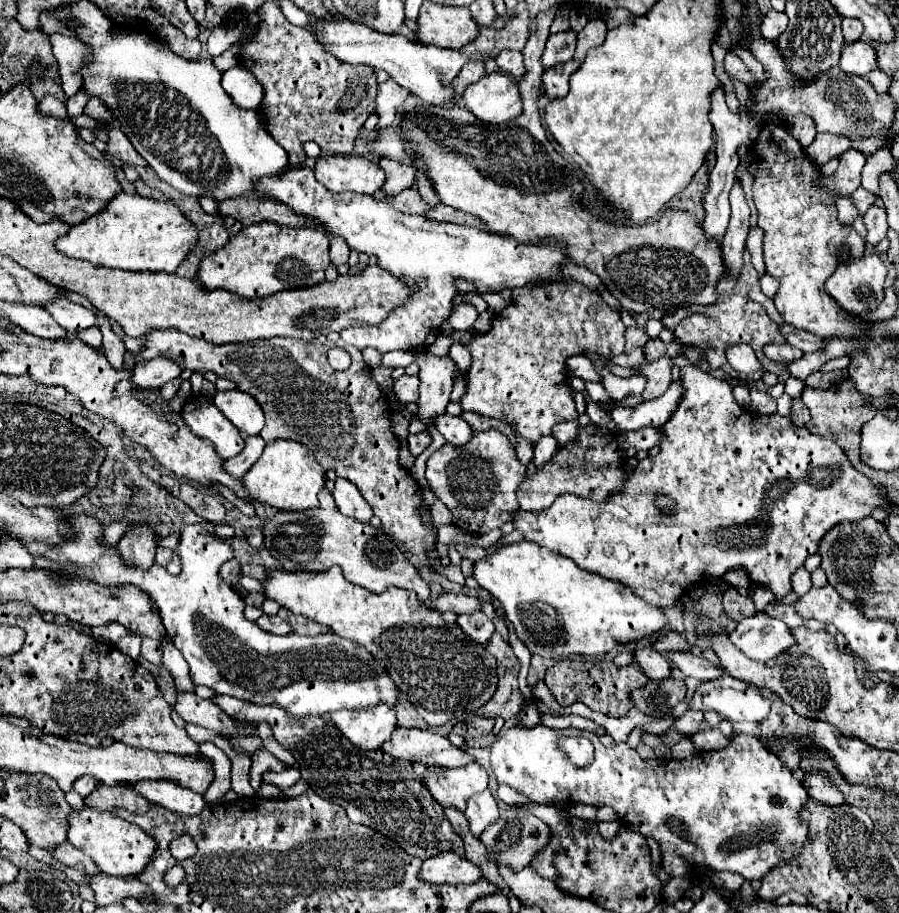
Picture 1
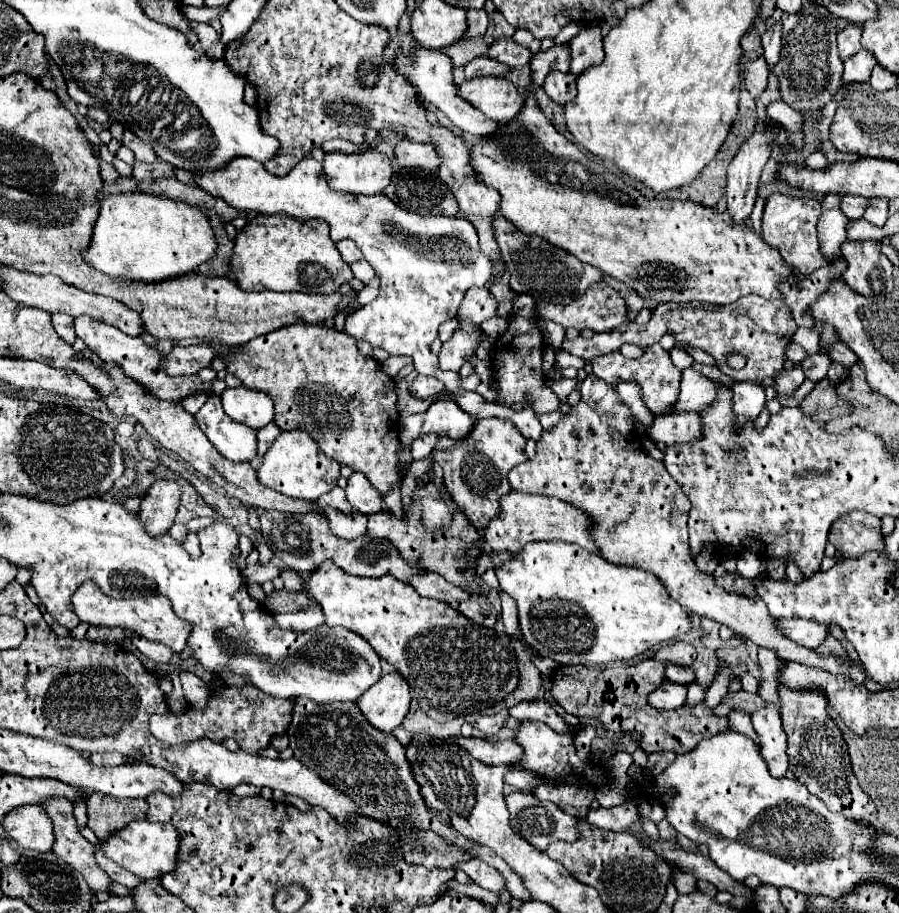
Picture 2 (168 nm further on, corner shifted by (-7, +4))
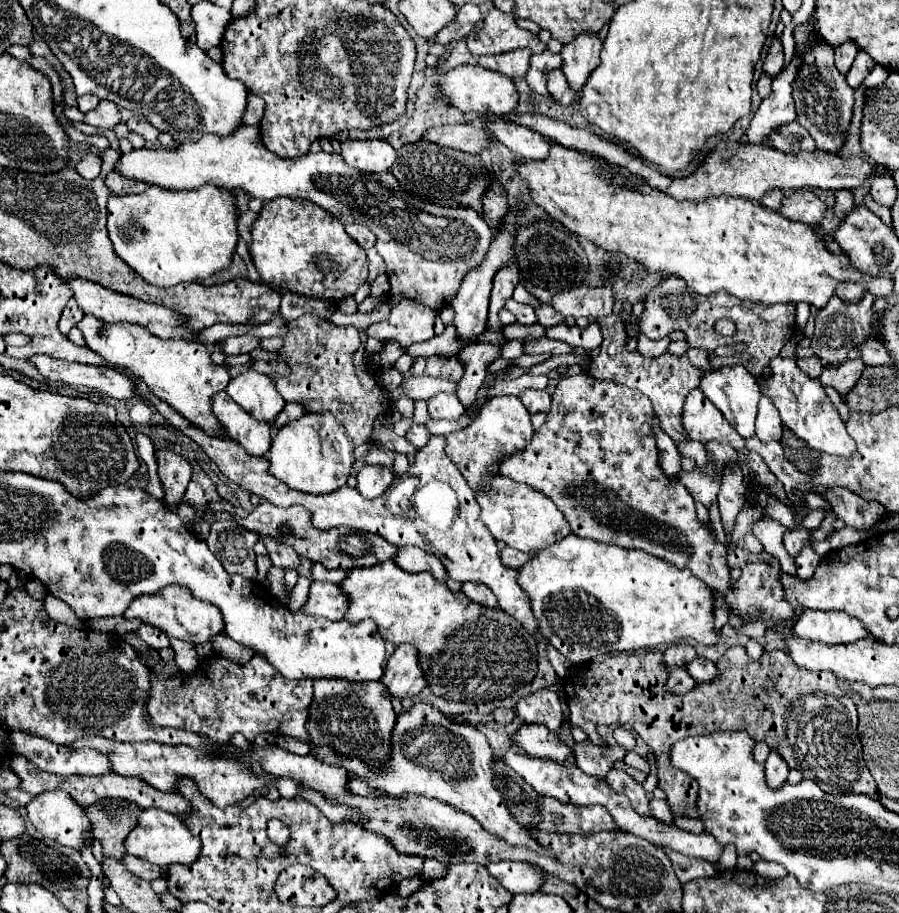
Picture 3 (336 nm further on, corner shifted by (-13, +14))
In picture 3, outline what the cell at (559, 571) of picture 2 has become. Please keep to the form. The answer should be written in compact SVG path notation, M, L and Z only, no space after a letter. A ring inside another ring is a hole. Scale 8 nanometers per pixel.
M566 535L562 541L548 545L548 549L540 549L540 553L518 569L518 585L530 597L538 631L572 663L590 661L596 655L612 651L664 647L682 639L694 639L702 645L714 645L718 641L712 591L694 577L690 569L678 569L646 551L628 551L616 545Z

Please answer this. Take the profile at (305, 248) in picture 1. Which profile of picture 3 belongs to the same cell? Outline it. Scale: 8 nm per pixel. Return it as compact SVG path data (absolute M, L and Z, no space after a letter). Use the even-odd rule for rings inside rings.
M306 199L266 201L252 225L250 255L260 279L266 285L280 285L286 291L306 297L340 301L354 295L368 279L368 259L344 231L344 225L326 209Z

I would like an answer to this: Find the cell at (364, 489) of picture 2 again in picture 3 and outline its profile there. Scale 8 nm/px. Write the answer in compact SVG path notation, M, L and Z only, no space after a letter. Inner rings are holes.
M364 465L356 479L358 479L356 489L360 491L360 495L368 497L368 499L376 499L376 497L380 497L392 485L394 475L386 467Z

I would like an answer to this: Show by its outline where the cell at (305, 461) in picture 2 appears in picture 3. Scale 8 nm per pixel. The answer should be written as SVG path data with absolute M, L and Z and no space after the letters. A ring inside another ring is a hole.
M306 413L304 417L280 427L268 451L270 473L288 487L304 493L332 493L346 485L354 465L354 445L344 431L344 425L330 413Z

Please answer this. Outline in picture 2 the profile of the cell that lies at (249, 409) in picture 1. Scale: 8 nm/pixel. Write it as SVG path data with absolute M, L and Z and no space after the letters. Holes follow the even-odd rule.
M244 385L234 387L234 389L226 387L220 397L222 397L222 407L226 415L252 429L260 429L268 425L274 417L272 399Z

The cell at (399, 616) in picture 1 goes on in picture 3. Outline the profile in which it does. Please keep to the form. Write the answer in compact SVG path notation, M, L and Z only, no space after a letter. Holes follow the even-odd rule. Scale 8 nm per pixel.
M388 561L376 567L350 569L340 583L340 589L350 599L344 619L352 623L372 619L382 637L396 647L402 643L416 645L418 663L430 691L446 701L488 703L496 699L506 699L536 677L536 637L532 637L520 621L508 617L500 607L490 609L470 601L462 591L452 593L446 583L434 579L430 573L412 575L402 571L394 561Z

